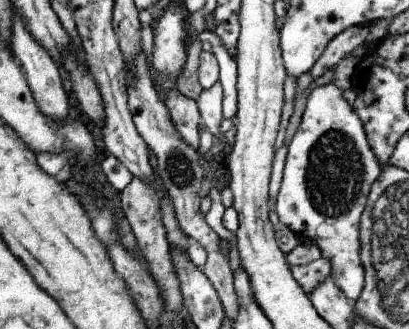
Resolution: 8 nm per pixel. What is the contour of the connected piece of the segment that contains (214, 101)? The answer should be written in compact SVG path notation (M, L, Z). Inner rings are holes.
M218 79L217 82L202 92L198 99L203 120L208 128L220 138L224 144L228 144L225 134L222 132L224 120L224 86Z

